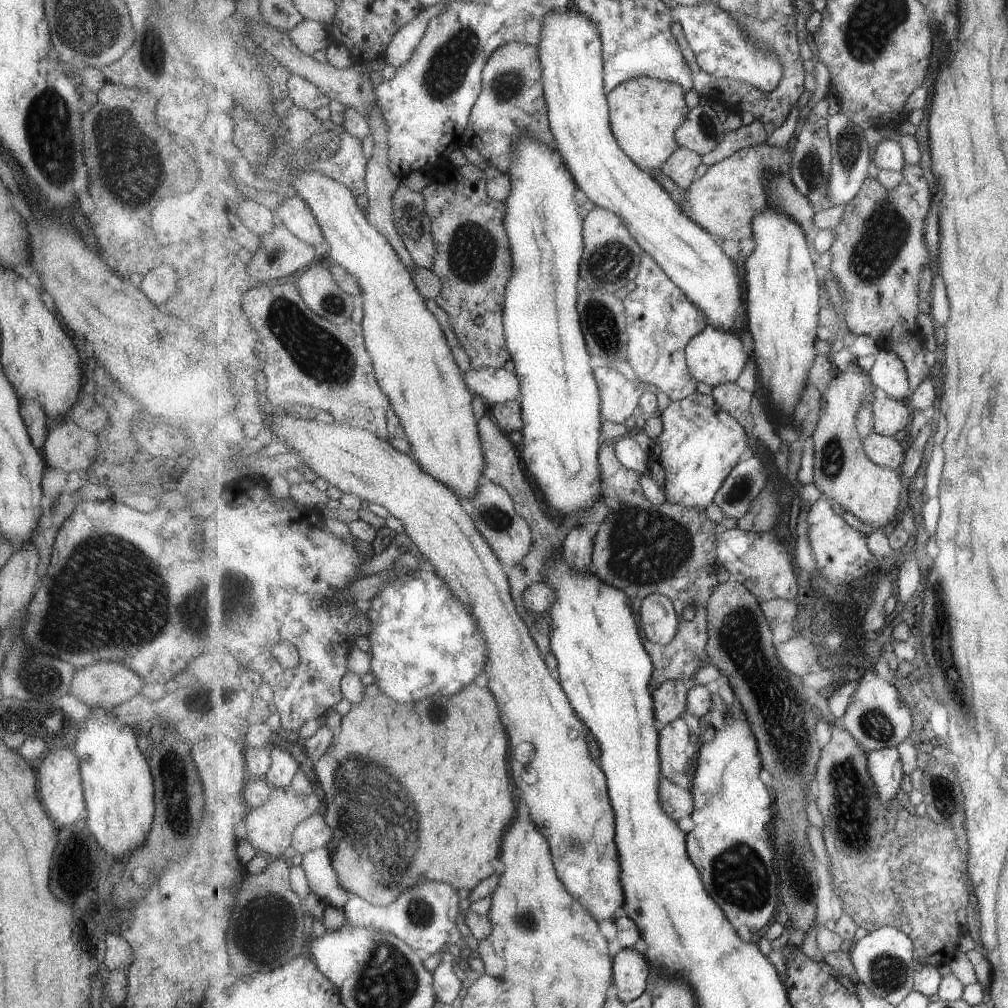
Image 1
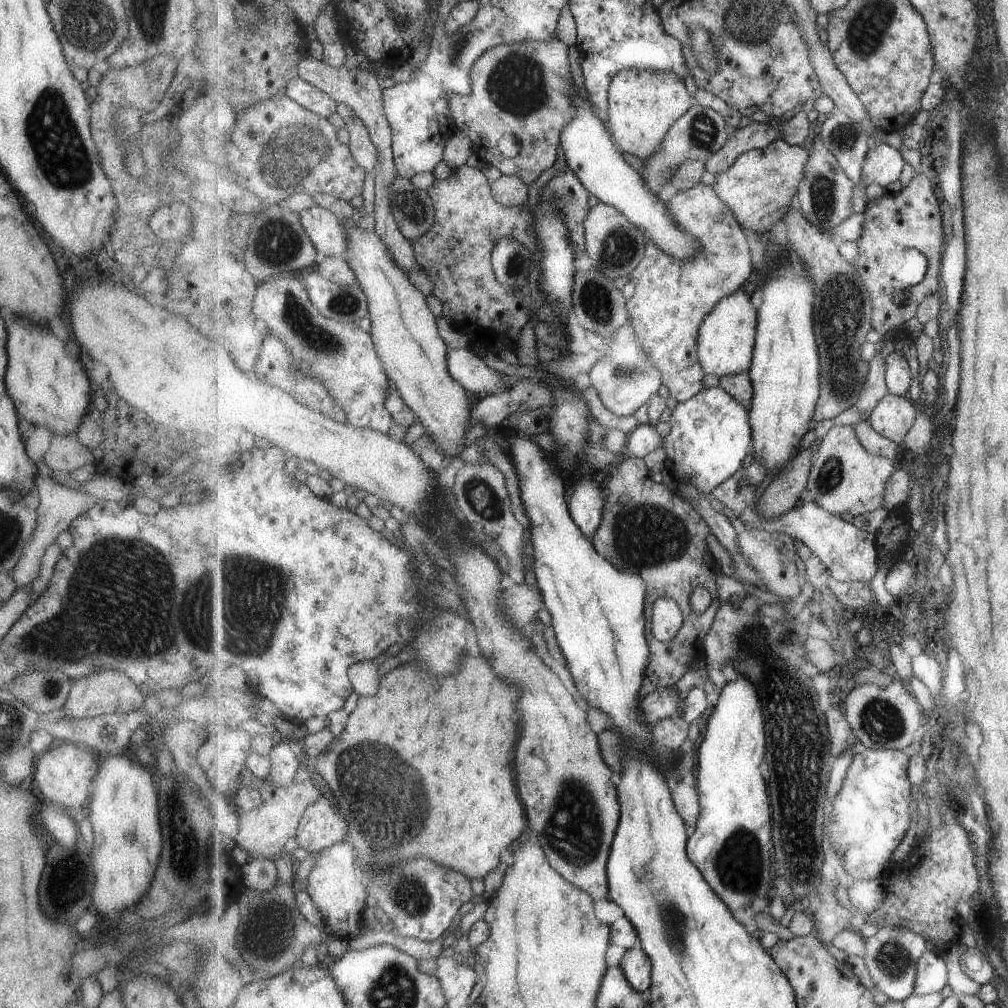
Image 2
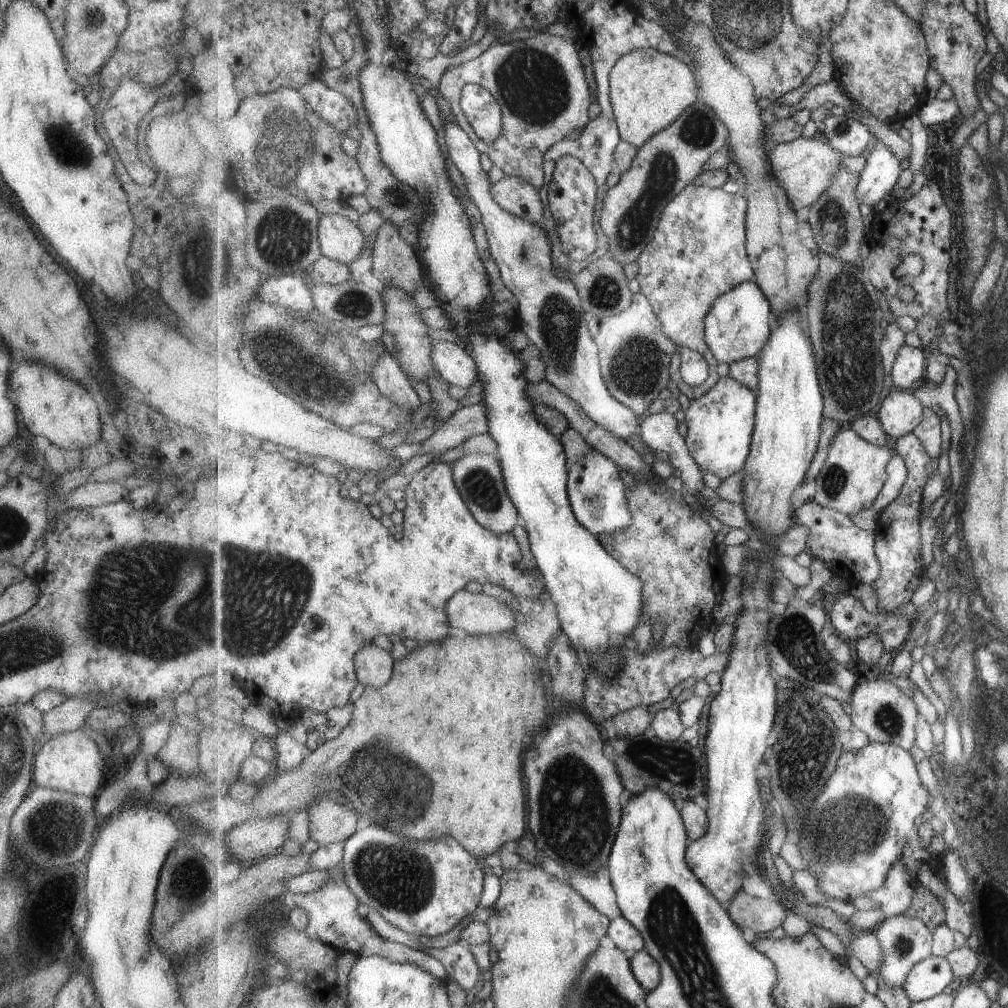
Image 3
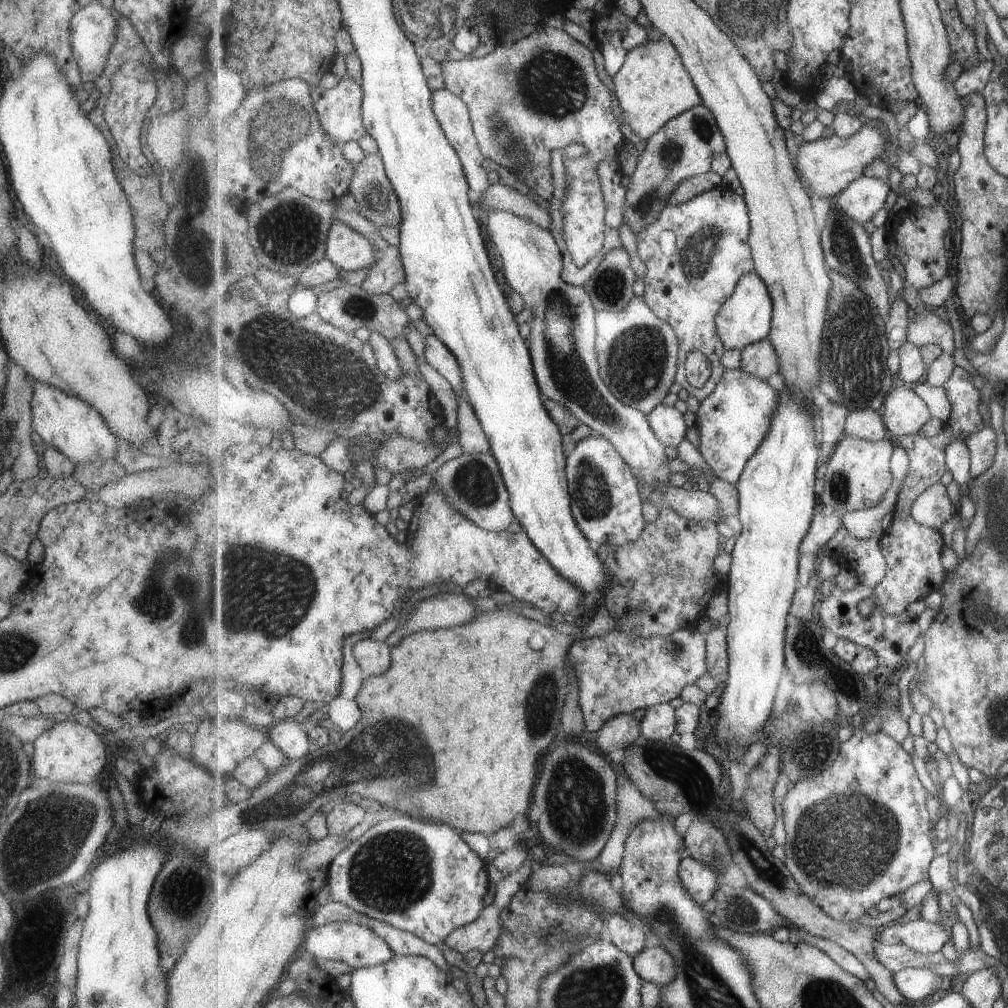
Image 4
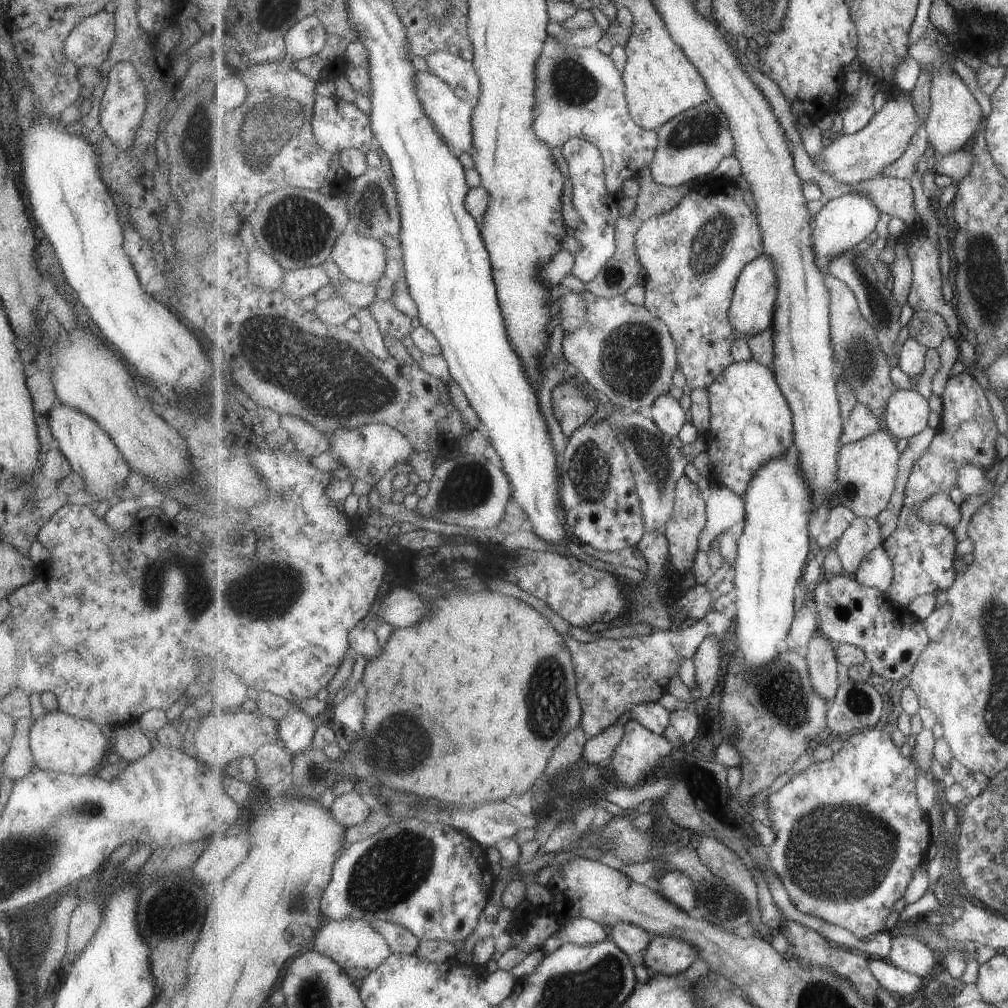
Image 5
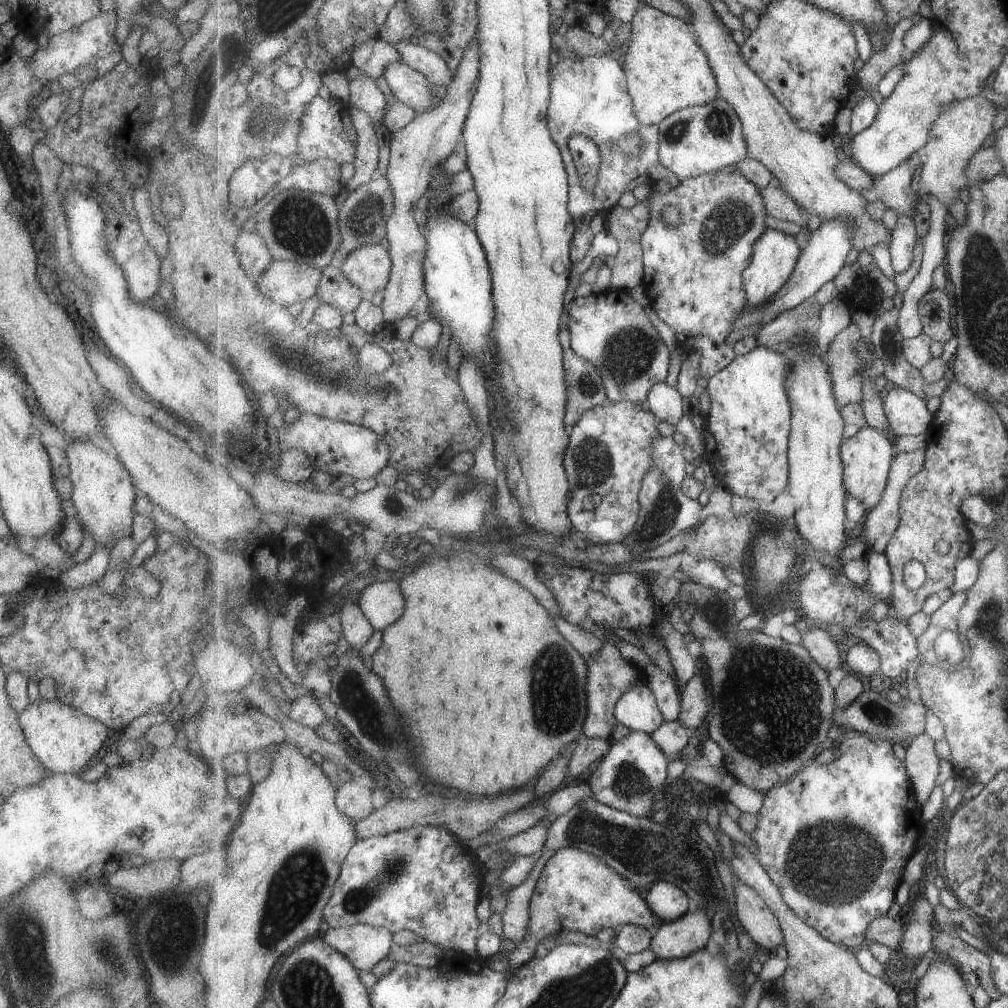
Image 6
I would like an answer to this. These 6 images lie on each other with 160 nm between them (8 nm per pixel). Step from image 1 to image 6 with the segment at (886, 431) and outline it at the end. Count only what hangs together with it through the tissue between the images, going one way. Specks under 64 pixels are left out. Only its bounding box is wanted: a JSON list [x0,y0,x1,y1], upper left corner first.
[884,386,935,436]

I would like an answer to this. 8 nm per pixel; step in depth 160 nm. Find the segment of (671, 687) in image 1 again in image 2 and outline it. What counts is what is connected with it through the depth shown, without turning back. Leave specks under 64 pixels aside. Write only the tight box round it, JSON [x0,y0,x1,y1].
[640,687,682,727]

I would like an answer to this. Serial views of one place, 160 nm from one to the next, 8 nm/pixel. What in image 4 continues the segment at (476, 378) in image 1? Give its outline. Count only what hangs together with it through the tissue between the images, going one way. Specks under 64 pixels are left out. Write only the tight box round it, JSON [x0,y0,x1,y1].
[425,334,464,392]

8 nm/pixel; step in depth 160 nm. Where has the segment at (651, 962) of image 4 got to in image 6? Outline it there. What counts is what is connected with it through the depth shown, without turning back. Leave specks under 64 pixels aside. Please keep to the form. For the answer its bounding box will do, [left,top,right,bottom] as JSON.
[651,909,713,959]

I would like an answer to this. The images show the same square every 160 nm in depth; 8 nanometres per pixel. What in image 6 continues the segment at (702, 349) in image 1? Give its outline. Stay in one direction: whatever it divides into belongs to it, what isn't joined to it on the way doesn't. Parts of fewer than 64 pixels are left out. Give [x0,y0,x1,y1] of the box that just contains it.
[744,228,803,309]

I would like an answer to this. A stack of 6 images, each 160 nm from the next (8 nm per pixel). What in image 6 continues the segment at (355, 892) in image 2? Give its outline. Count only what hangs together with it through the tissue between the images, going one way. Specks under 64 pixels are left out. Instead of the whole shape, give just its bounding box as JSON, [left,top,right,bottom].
[325,923,394,970]

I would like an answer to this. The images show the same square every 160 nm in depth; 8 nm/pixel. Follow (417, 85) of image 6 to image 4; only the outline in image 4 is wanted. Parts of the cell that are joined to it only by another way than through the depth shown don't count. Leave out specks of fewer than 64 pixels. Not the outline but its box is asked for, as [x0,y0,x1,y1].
[433,89,492,198]

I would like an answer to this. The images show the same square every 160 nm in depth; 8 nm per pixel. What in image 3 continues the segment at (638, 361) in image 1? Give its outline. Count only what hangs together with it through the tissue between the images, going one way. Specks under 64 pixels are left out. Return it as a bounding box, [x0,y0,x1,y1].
[638,182,756,399]

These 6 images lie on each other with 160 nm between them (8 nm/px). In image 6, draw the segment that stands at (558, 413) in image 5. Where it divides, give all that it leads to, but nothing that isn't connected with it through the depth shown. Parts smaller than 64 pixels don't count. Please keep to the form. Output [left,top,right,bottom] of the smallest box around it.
[560,320,608,427]

